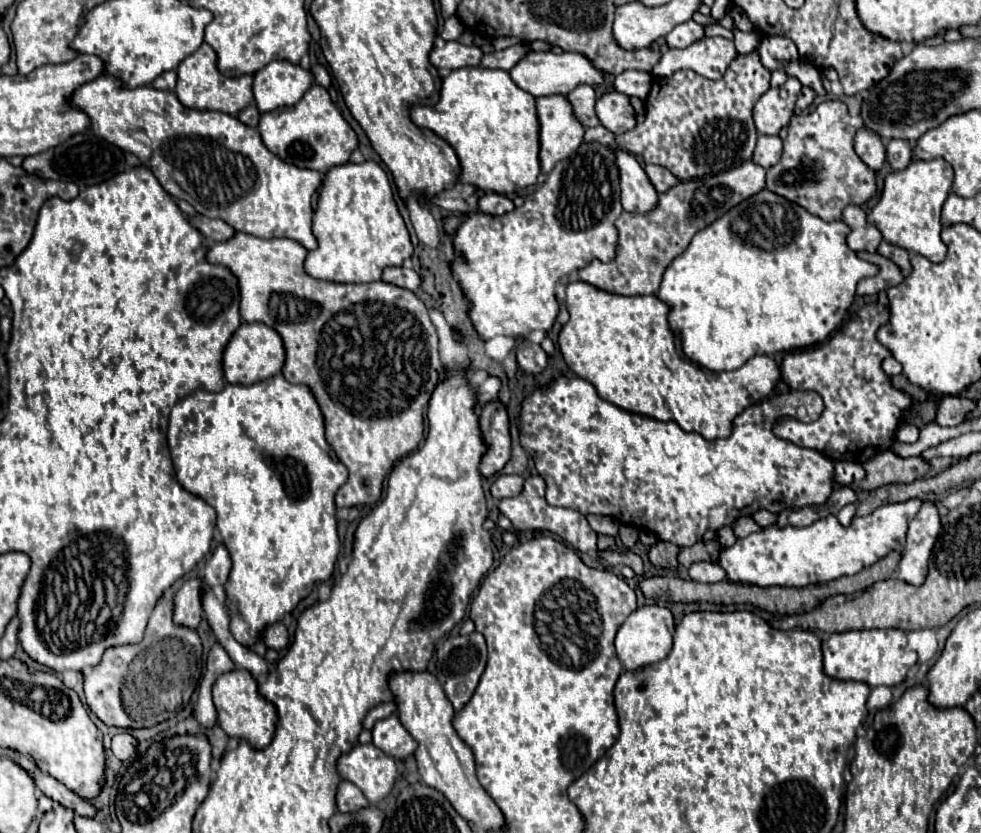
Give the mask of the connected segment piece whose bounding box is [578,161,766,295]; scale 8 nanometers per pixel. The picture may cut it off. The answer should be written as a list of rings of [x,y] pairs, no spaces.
[[[748,161],[726,173],[678,183],[676,187],[662,193],[658,207],[646,215],[622,213],[616,221],[620,237],[616,247],[616,259],[610,263],[594,259],[588,267],[578,271],[578,279],[616,295],[654,295],[660,287],[666,267],[678,255],[682,255],[682,251],[690,245],[692,237],[716,219],[720,219],[724,213],[728,213],[734,205],[762,191],[766,187],[764,177],[766,171],[756,163]]]

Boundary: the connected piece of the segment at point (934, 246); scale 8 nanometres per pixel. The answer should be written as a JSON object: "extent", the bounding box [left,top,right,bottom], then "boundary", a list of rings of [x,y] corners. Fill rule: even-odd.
{"extent":[868,157,954,263],"boundary":[[[942,157],[930,161],[916,159],[906,169],[892,171],[890,175],[886,175],[882,197],[876,203],[876,207],[870,211],[868,221],[880,229],[880,233],[888,243],[894,243],[912,253],[920,253],[932,263],[940,263],[946,257],[948,249],[940,239],[942,231],[940,209],[950,193],[952,181],[954,181],[954,171]]]}

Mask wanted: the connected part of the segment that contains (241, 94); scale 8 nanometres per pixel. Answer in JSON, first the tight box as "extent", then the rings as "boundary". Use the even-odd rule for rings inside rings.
{"extent":[176,43,254,115],"boundary":[[[202,43],[202,47],[186,57],[178,69],[178,83],[176,83],[176,95],[182,105],[190,109],[214,109],[228,115],[238,115],[242,109],[254,103],[252,93],[252,75],[238,75],[238,77],[224,77],[218,71],[216,65],[216,53],[208,43]]]}

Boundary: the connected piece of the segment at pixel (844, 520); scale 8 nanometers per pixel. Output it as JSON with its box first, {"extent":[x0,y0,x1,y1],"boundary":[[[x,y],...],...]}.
{"extent":[838,503,856,527],"boundary":[[[850,503],[850,505],[846,505],[846,507],[842,507],[840,511],[838,511],[838,521],[840,521],[840,525],[842,527],[848,527],[850,525],[850,521],[852,521],[852,517],[854,517],[854,511],[856,511],[856,503]]]}

